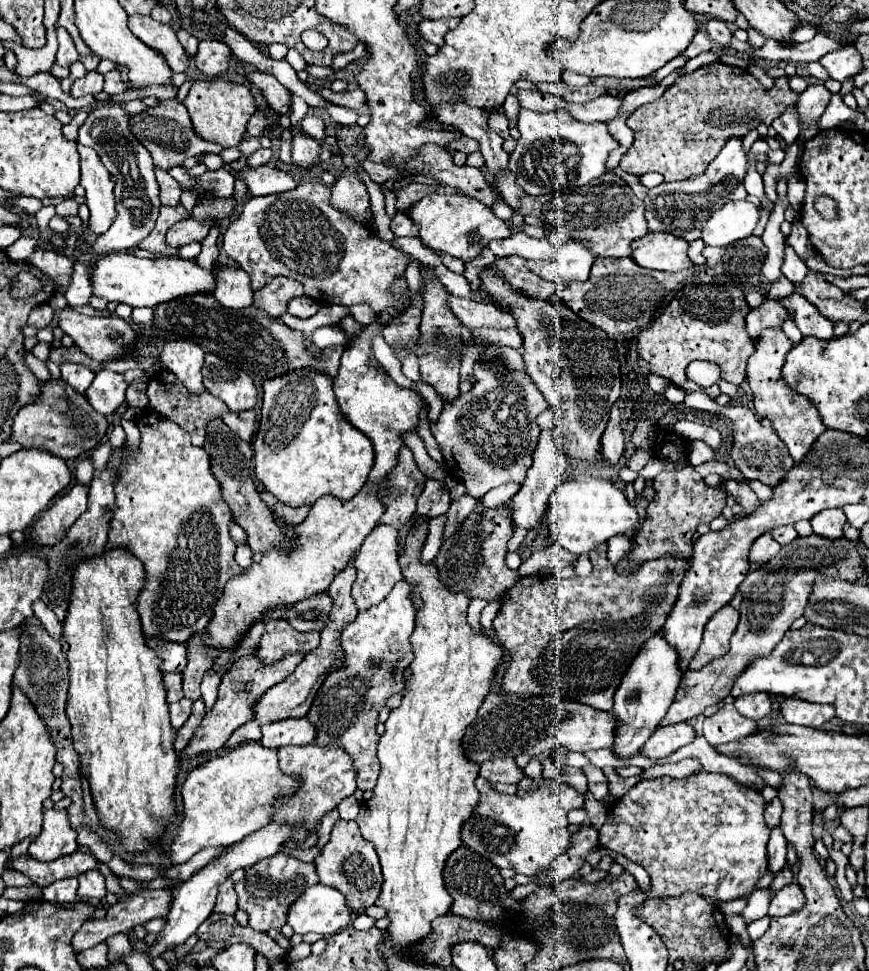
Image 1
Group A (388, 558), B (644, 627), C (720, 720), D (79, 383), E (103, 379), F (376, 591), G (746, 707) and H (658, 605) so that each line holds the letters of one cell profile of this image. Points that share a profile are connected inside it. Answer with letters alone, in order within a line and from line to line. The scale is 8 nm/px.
A F
B H
C
D
E
G

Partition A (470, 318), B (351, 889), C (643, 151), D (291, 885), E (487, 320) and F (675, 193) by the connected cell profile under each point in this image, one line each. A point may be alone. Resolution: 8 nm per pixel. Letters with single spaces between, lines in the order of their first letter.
A E
B
C
D
F

